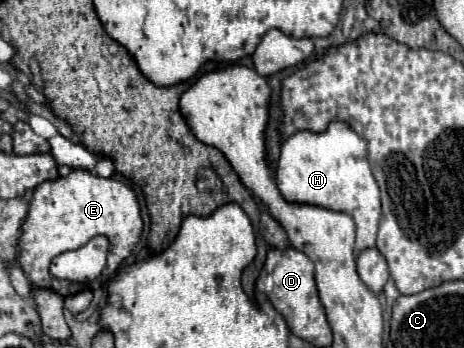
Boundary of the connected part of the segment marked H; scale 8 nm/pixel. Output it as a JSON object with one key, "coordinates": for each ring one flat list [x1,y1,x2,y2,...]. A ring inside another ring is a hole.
{"coordinates":[[333,121,325,133,299,131,281,145,277,163,277,189,289,203,305,203,349,213,357,225,355,255,375,245,381,219,379,187,367,161,367,145,349,125]]}

